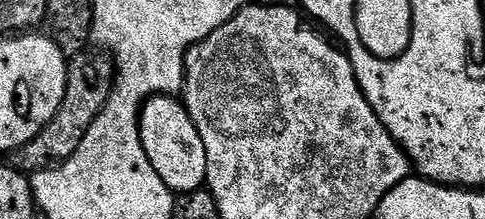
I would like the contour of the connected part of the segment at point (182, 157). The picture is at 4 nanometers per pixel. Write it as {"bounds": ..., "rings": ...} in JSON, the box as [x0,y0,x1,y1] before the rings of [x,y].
{"bounds":[141,96,207,194],"rings":[[[152,96],[141,108],[141,145],[155,166],[155,174],[175,194],[196,192],[207,178],[207,150],[203,150],[203,138],[191,122],[191,114],[180,99],[171,96]]]}

